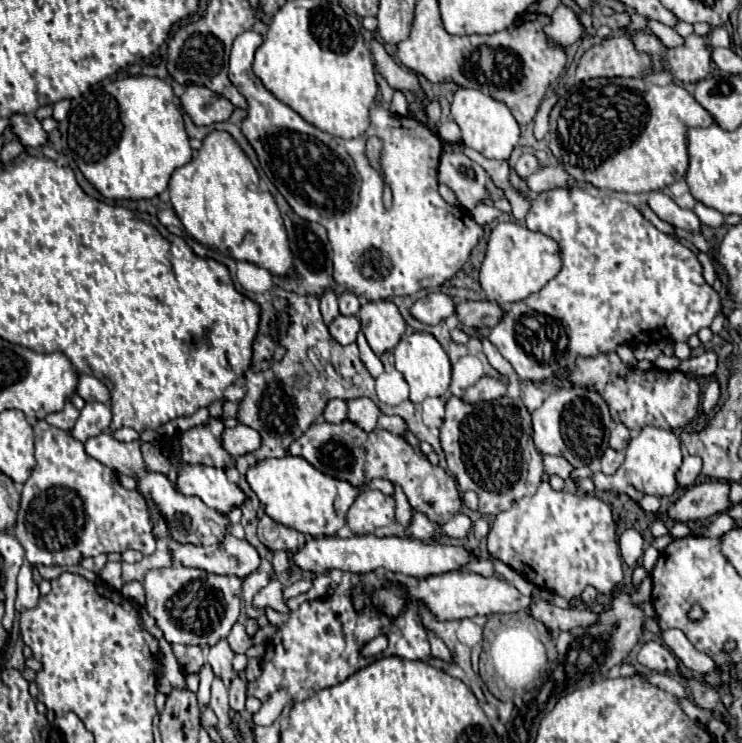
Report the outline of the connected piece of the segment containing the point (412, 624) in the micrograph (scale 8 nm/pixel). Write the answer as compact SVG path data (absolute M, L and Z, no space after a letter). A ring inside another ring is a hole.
M344 572L344 578L336 588L334 596L308 600L296 612L288 614L278 614L276 610L266 608L266 616L270 624L278 626L278 632L272 638L274 650L266 650L262 658L260 678L248 684L248 694L256 696L262 702L262 708L254 714L256 726L270 726L280 716L282 708L288 704L288 694L290 698L294 698L302 690L322 690L340 684L354 672L368 666L370 658L362 658L358 650L362 644L380 634L388 638L388 648L382 652L382 656L398 656L406 660L430 658L430 644L426 638L426 630L416 618L414 608L408 606L406 612L398 618L388 618L376 612L374 608L356 612L350 602L350 590L358 584L364 586L366 590L376 590L392 582L378 578L374 572L364 574L362 578L358 578L358 574ZM280 646L284 650L280 650Z

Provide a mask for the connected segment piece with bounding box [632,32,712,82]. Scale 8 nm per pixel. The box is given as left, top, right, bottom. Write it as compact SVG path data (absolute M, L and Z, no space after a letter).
M638 32L632 36L636 50L648 52L652 56L652 66L656 72L672 70L676 80L682 82L698 82L710 72L710 48L708 36L692 34L686 38L686 44L680 48L664 48L664 44L646 32Z

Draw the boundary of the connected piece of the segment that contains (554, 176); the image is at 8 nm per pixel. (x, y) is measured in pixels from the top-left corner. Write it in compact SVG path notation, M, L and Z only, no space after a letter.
M546 166L542 172L536 172L526 178L526 184L532 192L546 192L552 188L570 188L572 182L560 166Z

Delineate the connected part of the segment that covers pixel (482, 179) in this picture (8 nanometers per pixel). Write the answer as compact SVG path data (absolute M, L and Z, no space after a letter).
M442 152L438 164L438 176L442 184L452 188L466 210L472 210L486 196L486 182L490 180L486 170L472 162L462 152Z

